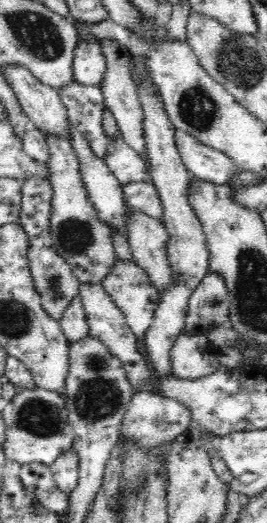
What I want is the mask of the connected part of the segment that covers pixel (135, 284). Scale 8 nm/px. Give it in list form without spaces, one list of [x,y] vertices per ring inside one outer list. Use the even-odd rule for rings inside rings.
[[[117,258],[110,272],[100,281],[115,305],[124,313],[131,331],[143,339],[147,328],[152,324],[155,308],[160,300],[159,292],[151,283],[147,272],[143,271],[134,261]]]

